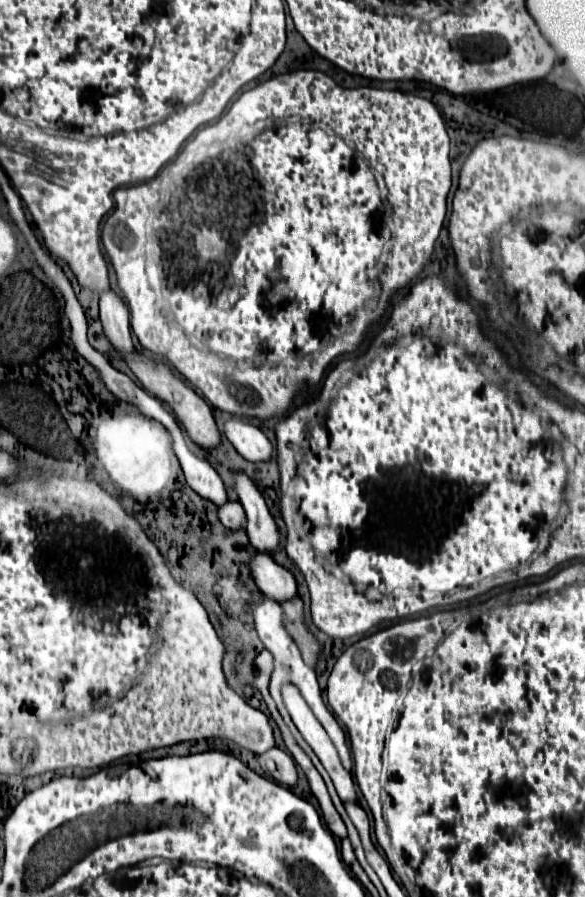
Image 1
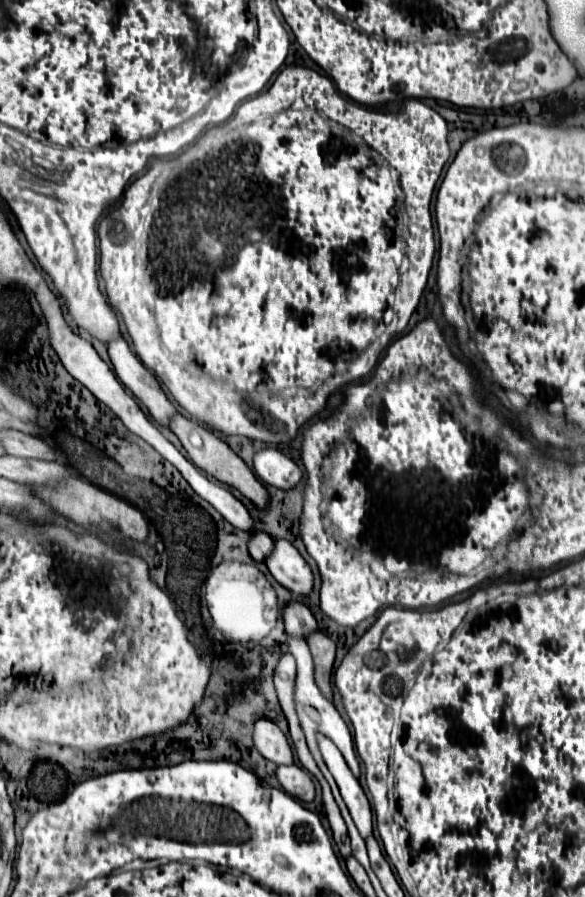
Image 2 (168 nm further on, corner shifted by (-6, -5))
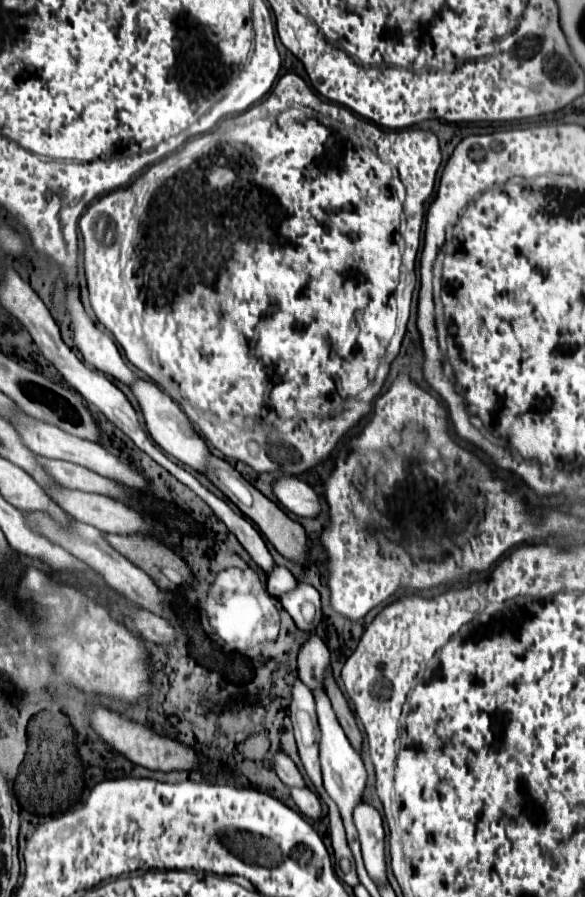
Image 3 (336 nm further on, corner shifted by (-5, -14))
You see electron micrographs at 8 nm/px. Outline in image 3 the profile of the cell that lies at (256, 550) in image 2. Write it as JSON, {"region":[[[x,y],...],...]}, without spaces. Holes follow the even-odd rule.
{"region":[[[274,566],[274,570],[268,574],[268,592],[272,596],[282,596],[294,588],[296,588],[296,578],[290,574],[290,570]]]}

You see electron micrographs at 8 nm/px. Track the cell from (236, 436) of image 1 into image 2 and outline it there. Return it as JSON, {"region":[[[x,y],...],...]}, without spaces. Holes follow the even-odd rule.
{"region":[[[261,447],[253,457],[255,473],[269,485],[293,489],[301,481],[301,469],[275,447]]]}

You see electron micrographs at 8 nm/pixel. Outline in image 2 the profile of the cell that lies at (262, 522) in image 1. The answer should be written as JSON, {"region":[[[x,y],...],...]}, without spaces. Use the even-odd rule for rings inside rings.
{"region":[[[273,537],[273,551],[265,557],[265,565],[271,575],[295,597],[311,593],[313,573],[299,551],[287,539]]]}

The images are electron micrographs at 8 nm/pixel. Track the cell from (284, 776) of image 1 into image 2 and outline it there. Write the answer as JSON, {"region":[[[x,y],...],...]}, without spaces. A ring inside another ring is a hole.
{"region":[[[279,765],[277,771],[275,771],[281,787],[293,795],[295,799],[299,801],[313,801],[315,797],[315,787],[313,787],[313,781],[309,777],[309,773],[297,765]]]}

